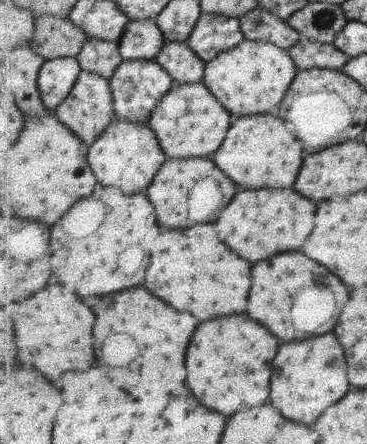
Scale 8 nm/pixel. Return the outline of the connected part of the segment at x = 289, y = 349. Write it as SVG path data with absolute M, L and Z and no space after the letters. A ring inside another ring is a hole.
M327 333L323 337L317 337L313 341L303 341L303 343L287 343L281 345L281 351L277 355L277 359L273 361L273 395L271 395L271 403L291 421L295 423L305 423L311 425L315 423L331 405L339 403L347 391L349 391L349 377L347 377L347 365L343 367L345 361L341 361L341 365L331 365L335 361L327 361L329 353L333 351L333 347L337 347L339 341L333 333Z

